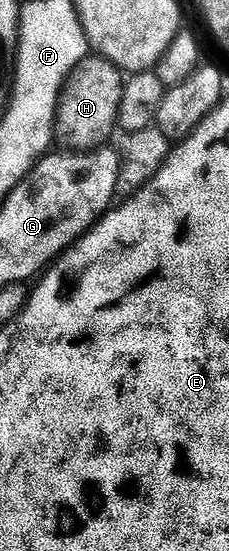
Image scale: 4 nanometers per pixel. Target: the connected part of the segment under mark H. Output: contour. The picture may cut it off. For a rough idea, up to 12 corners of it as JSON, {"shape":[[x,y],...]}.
{"shape":[[99,54],[68,76],[56,108],[65,149],[103,145],[126,76]]}

